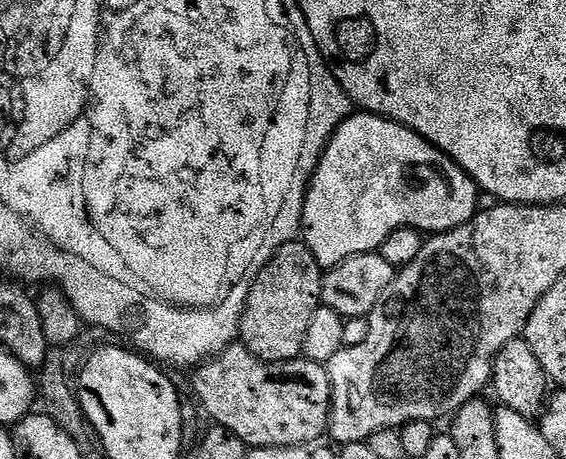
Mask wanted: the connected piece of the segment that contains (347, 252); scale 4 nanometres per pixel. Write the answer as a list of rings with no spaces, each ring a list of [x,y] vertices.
[[[355,111],[330,136],[320,163],[306,186],[300,237],[325,271],[344,263],[344,259],[352,255],[381,250],[384,239],[397,229],[416,229],[433,235],[467,225],[474,219],[474,193],[478,190],[478,184],[451,157],[416,131],[375,113]]]

